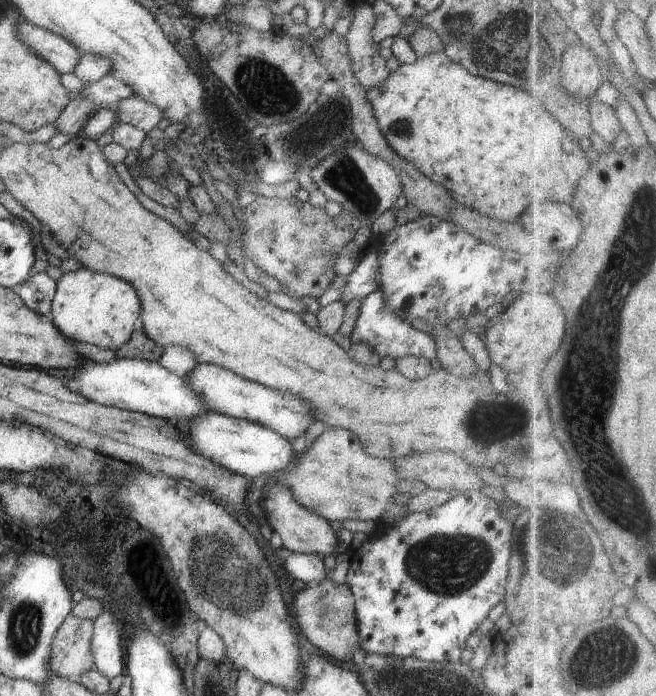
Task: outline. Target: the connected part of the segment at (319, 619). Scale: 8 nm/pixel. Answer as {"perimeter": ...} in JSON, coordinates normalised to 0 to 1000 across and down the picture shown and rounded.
{"perimeter":[[[494,832],[479,842],[468,842],[445,859],[451,876],[451,894],[457,908],[473,925],[485,930],[497,944],[521,954],[537,948],[541,960],[559,937],[552,934],[546,920],[546,894],[540,891],[540,856],[527,838],[518,839]]]}

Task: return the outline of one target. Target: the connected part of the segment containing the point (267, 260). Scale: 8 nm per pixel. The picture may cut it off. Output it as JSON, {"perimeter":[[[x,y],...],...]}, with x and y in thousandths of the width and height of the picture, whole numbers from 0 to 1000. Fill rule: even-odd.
{"perimeter":[[[448,279],[433,286],[396,282],[389,295],[369,299],[367,310],[367,352],[381,374],[421,399],[445,430],[485,430],[505,414],[514,395],[506,384],[512,376],[509,365],[517,365],[552,325],[534,305],[505,312],[491,297],[460,290]]]}

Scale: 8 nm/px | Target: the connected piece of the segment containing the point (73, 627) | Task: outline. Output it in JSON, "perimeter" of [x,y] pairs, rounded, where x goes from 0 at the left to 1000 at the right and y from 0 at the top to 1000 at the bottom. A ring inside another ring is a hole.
{"perimeter":[[[101,885],[78,925],[76,963],[91,973],[125,971],[142,960],[142,891]]]}

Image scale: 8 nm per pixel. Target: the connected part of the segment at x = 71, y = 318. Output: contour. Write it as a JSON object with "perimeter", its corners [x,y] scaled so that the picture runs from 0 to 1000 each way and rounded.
{"perimeter":[[[122,385],[98,391],[88,399],[85,422],[72,455],[110,490],[178,504],[198,489],[204,473],[212,468],[213,447],[209,417],[197,405],[136,385]]]}

